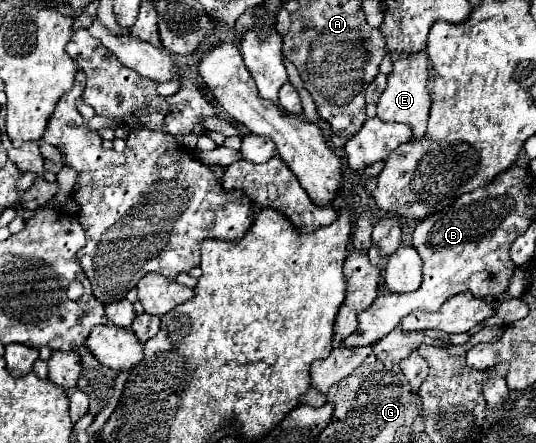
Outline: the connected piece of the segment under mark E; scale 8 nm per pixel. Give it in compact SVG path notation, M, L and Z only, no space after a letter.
M426 51L402 55L400 59L396 59L392 65L392 73L388 75L386 89L384 89L384 93L376 105L378 117L382 121L408 123L414 131L414 139L420 139L426 133L428 111L432 105L432 93L428 89L428 83L430 83L430 61L428 61Z

